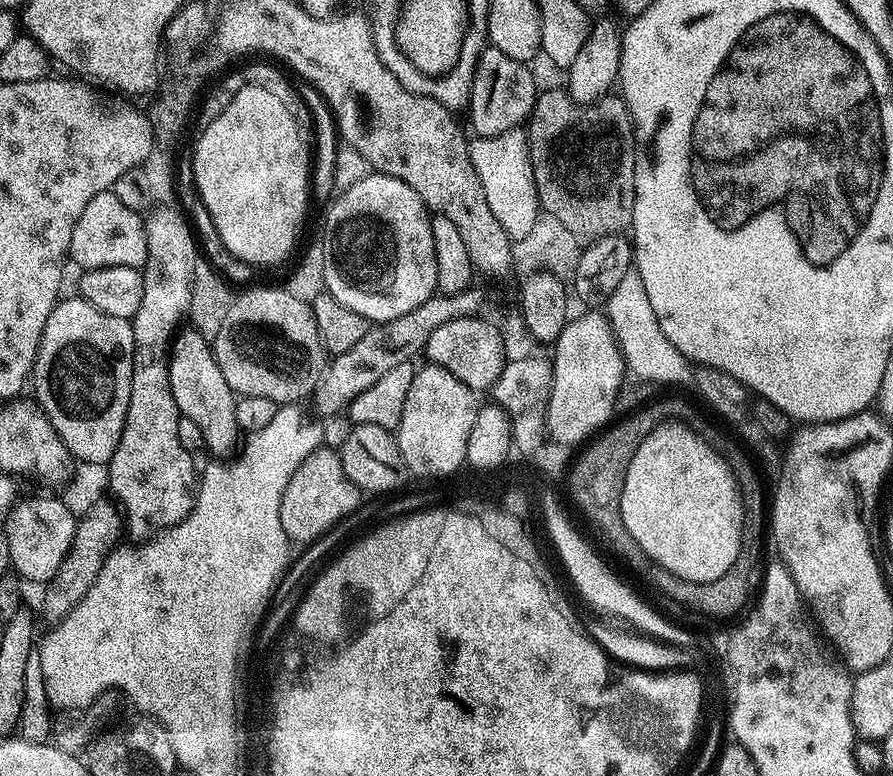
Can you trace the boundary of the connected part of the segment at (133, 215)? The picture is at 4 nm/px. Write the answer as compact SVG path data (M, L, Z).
M109 190L102 194L94 194L90 202L86 202L86 210L82 210L82 218L74 222L74 234L70 234L70 250L68 255L71 263L77 264L77 269L105 268L106 266L130 266L143 269L146 262L146 230L141 213L130 210L130 206L123 204L115 191Z

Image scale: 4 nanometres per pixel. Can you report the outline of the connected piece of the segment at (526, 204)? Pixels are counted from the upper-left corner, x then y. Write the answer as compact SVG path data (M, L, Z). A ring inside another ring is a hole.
M523 127L511 128L497 136L482 136L473 139L468 153L478 170L482 190L486 190L486 202L494 210L494 218L502 222L506 234L513 241L526 238L534 226L536 217L541 215L540 199L534 182L534 165L528 149L528 134Z

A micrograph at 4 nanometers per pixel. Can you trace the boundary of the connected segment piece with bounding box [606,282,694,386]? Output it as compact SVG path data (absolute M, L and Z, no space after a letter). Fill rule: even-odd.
M618 282L618 290L606 301L606 315L620 352L624 356L627 371L633 377L647 380L657 386L663 384L684 384L693 379L693 365L662 334L662 326L658 326L658 318L654 314L654 306L650 306L650 298L646 292L640 292L642 284L624 284Z

